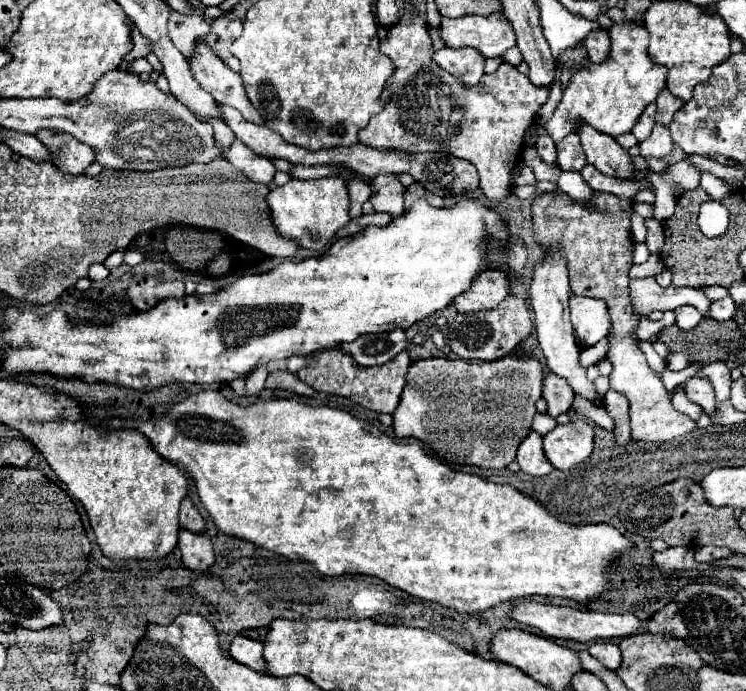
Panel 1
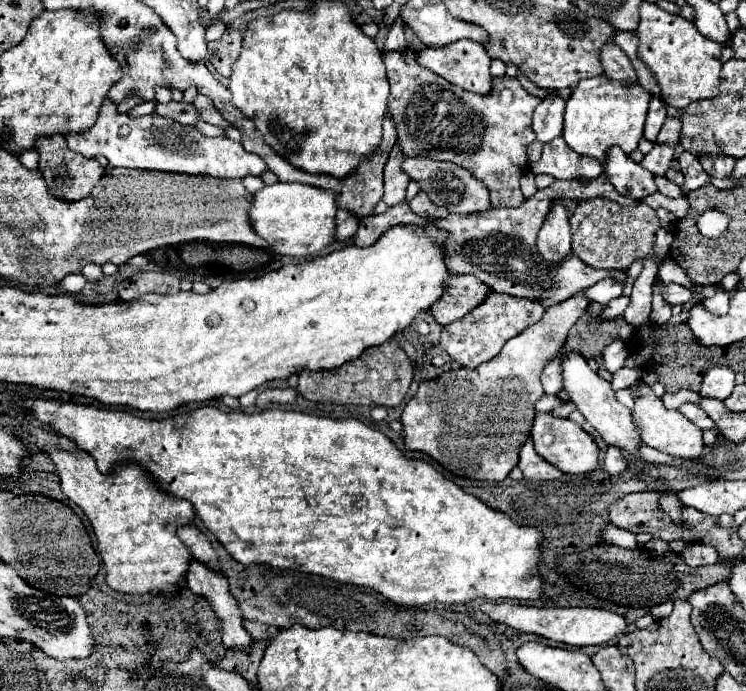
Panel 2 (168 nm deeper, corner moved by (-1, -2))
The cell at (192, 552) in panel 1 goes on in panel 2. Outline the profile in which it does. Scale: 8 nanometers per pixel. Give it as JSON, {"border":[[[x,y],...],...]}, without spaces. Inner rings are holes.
{"border":[[[192,560],[186,574],[186,584],[196,596],[206,598],[214,614],[220,618],[222,644],[226,648],[246,648],[252,644],[252,638],[242,626],[238,602],[228,592],[228,580],[224,576],[214,574],[206,564],[198,564],[196,560]]]}

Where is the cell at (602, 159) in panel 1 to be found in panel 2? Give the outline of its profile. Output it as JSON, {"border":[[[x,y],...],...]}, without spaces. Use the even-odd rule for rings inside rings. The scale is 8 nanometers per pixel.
{"border":[[[610,148],[608,160],[604,164],[604,174],[614,184],[618,194],[634,200],[642,200],[658,190],[654,182],[654,174],[640,164],[636,164],[630,156],[622,154],[618,148]]]}

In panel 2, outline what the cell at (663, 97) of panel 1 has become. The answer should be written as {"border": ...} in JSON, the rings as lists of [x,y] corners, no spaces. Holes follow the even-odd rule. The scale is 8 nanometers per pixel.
{"border":[[[666,118],[656,142],[666,144],[670,148],[676,148],[680,144],[680,128],[682,128],[682,122],[678,118]]]}

